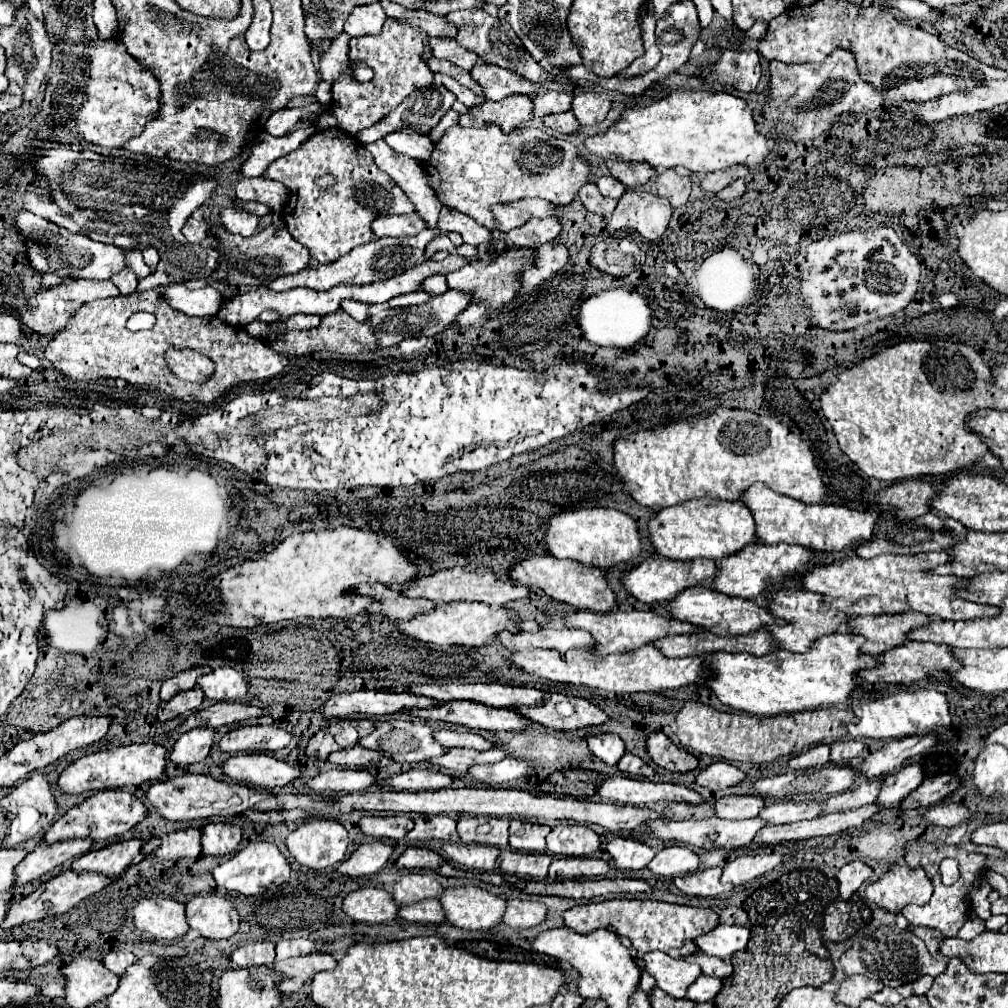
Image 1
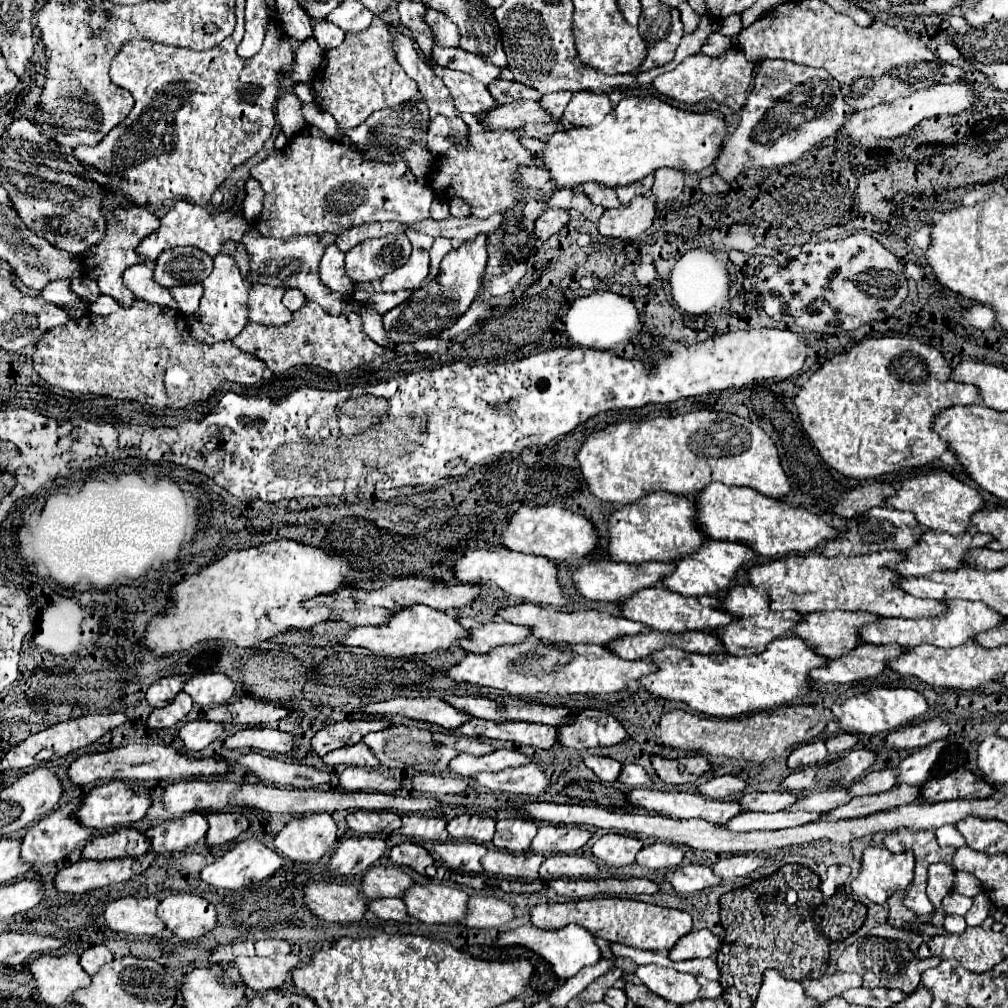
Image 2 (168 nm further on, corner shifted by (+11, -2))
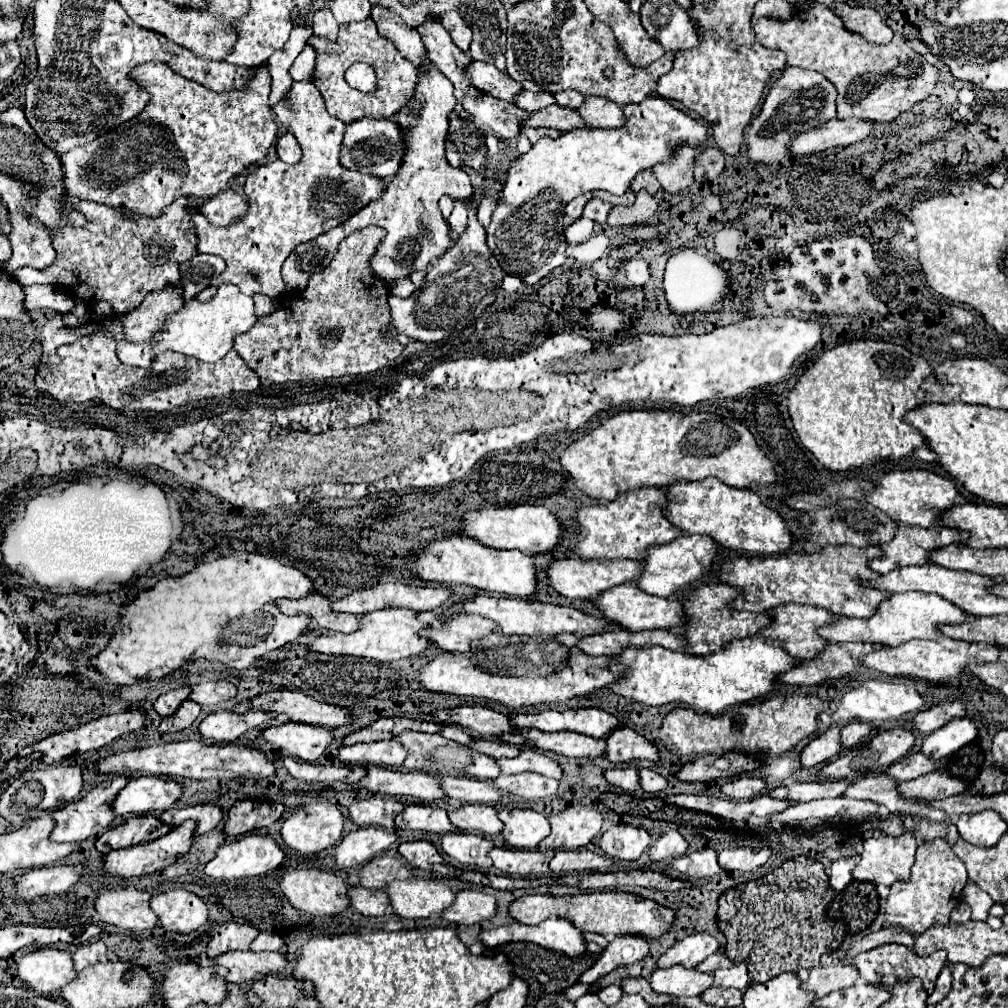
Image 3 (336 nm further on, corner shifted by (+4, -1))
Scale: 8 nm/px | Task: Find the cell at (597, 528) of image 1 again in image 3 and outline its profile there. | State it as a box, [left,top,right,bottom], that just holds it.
[463,504,565,554]

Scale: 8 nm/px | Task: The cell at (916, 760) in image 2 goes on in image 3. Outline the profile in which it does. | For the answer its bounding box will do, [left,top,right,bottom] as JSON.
[921,718,977,760]

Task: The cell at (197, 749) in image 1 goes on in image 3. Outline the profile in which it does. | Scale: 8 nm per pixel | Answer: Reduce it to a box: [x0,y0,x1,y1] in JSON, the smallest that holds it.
[199,710,273,742]

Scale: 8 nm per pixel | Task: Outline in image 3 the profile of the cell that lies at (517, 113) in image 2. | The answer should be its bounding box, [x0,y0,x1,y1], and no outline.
[525,104,585,132]

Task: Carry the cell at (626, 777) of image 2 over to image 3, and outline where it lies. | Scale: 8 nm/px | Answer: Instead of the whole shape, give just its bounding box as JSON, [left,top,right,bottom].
[639,768,667,794]

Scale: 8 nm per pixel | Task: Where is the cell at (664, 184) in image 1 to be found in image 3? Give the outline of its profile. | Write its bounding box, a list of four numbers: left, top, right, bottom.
[653,146,695,192]

